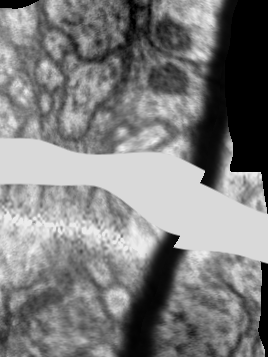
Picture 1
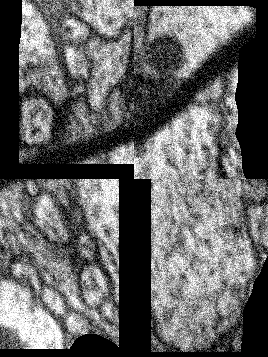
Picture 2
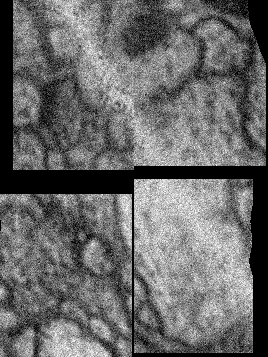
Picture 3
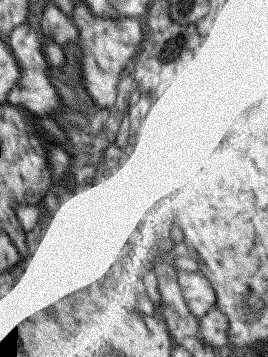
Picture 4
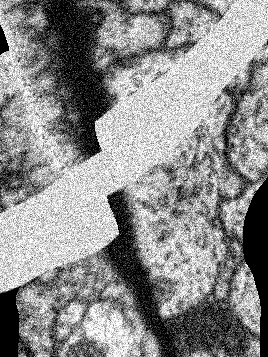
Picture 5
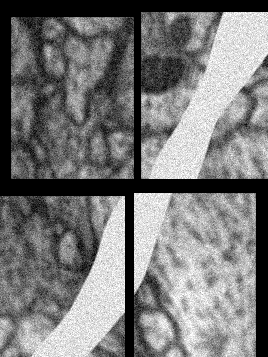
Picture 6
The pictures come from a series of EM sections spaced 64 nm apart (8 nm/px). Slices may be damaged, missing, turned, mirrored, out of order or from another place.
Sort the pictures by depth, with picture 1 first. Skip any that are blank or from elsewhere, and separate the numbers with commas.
1, 4, 5, 6, 3, 2

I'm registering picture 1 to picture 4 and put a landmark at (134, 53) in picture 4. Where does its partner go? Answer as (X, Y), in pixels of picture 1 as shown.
(115, 85)

